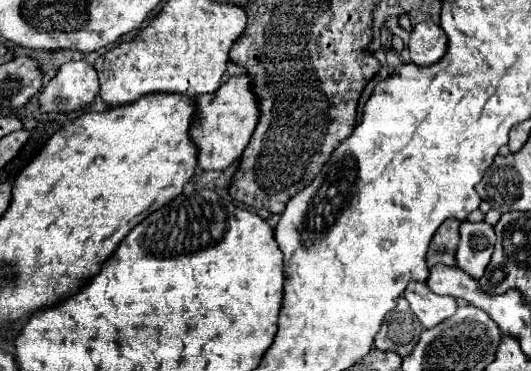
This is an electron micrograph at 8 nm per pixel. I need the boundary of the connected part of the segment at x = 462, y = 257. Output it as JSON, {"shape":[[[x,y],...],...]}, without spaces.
{"shape":[[[461,221],[459,227],[459,247],[457,247],[457,267],[479,279],[485,273],[485,267],[491,261],[491,253],[495,247],[495,231],[493,225],[479,221]]]}

